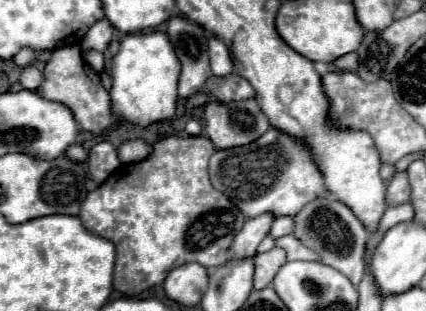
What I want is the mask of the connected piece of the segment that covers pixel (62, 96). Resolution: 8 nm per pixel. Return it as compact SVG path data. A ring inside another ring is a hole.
M65 45L65 47L59 47L53 51L51 59L45 65L45 81L41 85L41 97L69 107L75 121L79 123L79 127L83 131L101 133L115 121L115 117L111 115L109 93L101 85L99 73L91 65L85 63L79 45Z

